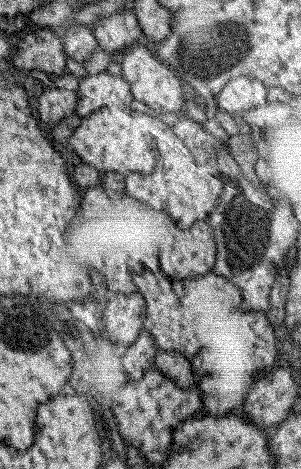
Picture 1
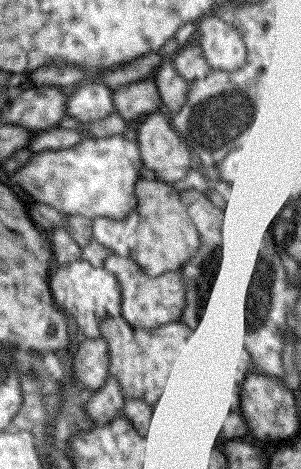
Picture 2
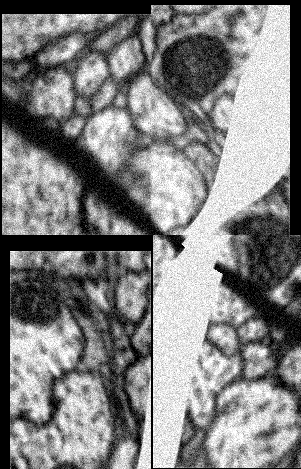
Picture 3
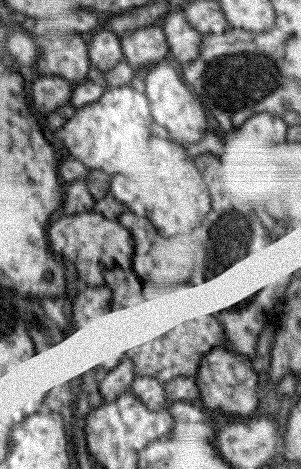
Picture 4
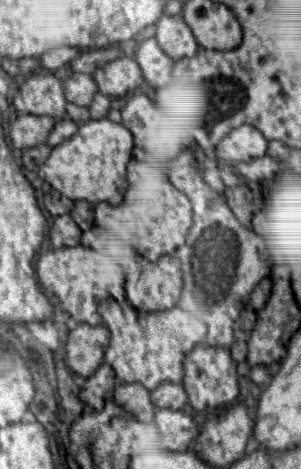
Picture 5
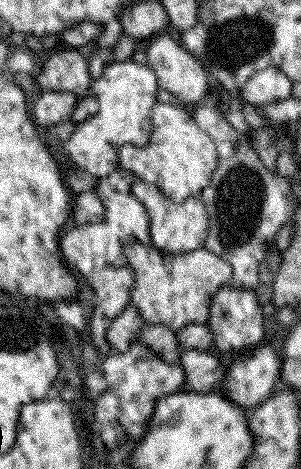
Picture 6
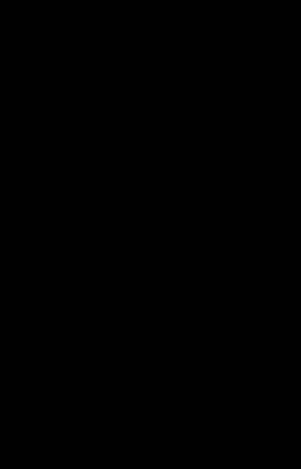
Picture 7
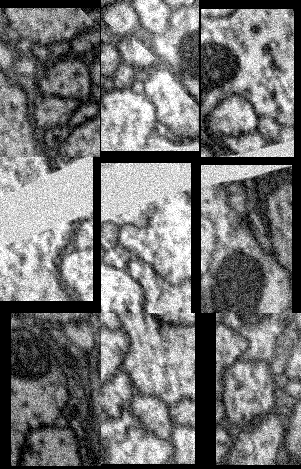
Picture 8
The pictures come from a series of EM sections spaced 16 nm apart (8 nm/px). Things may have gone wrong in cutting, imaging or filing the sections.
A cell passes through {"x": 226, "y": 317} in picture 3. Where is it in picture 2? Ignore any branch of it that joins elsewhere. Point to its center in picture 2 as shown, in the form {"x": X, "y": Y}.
{"x": 150, "y": 364}

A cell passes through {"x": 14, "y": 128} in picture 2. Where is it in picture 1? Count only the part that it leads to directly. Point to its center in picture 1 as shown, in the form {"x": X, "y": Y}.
{"x": 55, "y": 104}

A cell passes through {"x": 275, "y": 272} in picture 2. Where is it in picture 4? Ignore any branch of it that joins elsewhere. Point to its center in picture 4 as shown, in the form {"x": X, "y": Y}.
{"x": 233, "y": 248}

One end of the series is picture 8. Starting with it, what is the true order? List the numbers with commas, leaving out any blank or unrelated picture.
8, 5, 6, 1, 3, 4, 2

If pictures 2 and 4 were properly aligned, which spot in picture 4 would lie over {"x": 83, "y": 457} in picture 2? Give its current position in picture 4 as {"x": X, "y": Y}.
{"x": 94, "y": 432}

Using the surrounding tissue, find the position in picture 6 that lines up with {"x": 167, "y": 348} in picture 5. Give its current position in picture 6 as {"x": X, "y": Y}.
{"x": 192, "y": 290}

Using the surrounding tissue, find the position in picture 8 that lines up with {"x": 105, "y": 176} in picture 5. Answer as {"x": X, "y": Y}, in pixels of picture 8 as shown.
{"x": 125, "y": 145}

